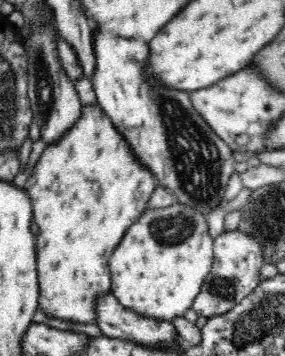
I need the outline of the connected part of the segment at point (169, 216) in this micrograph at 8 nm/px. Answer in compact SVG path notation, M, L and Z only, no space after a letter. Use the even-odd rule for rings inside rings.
M173 203L166 208L145 210L141 217L129 227L124 239L113 249L109 258L110 292L121 305L131 311L150 317L173 321L175 317L184 317L185 311L192 307L195 295L201 291L206 275L213 265L214 240L209 235L206 215L195 207Z

